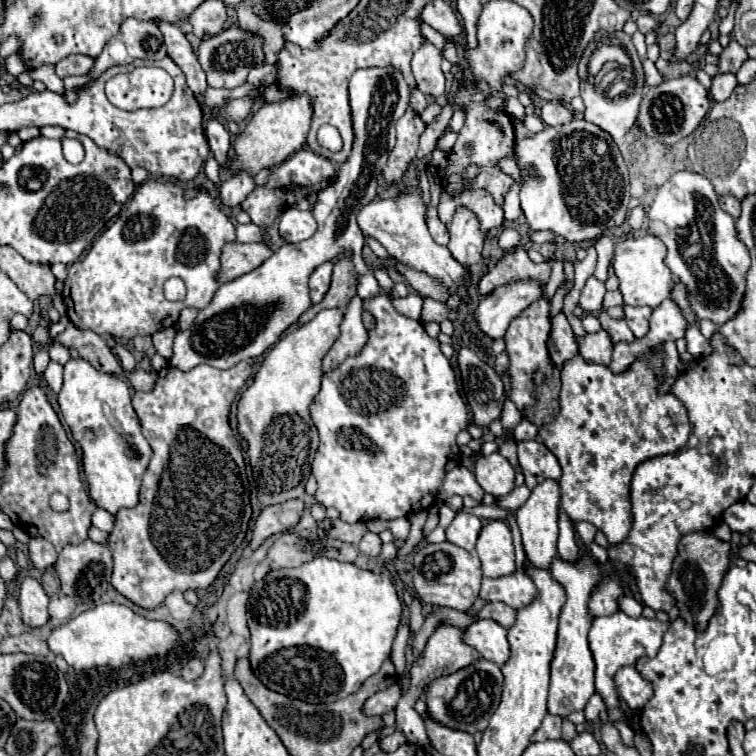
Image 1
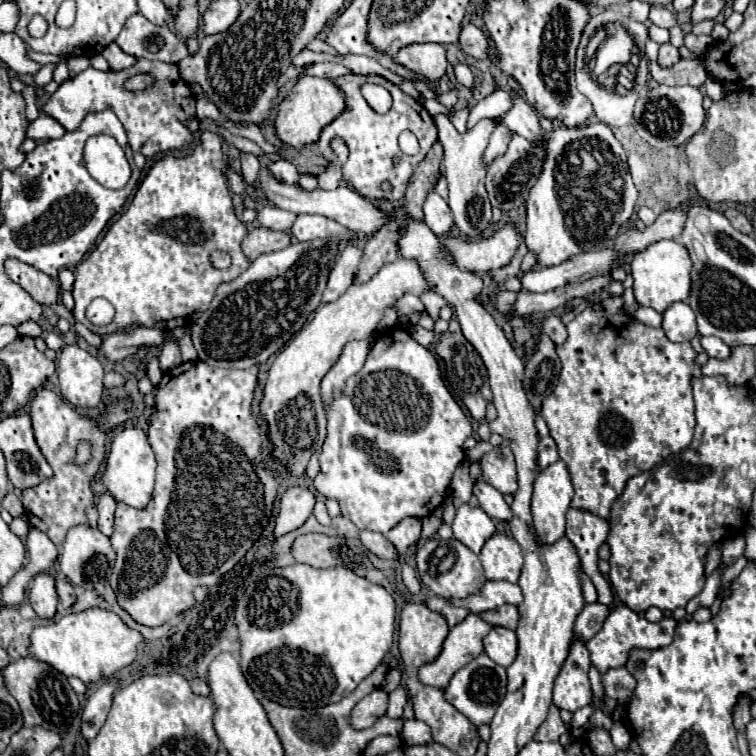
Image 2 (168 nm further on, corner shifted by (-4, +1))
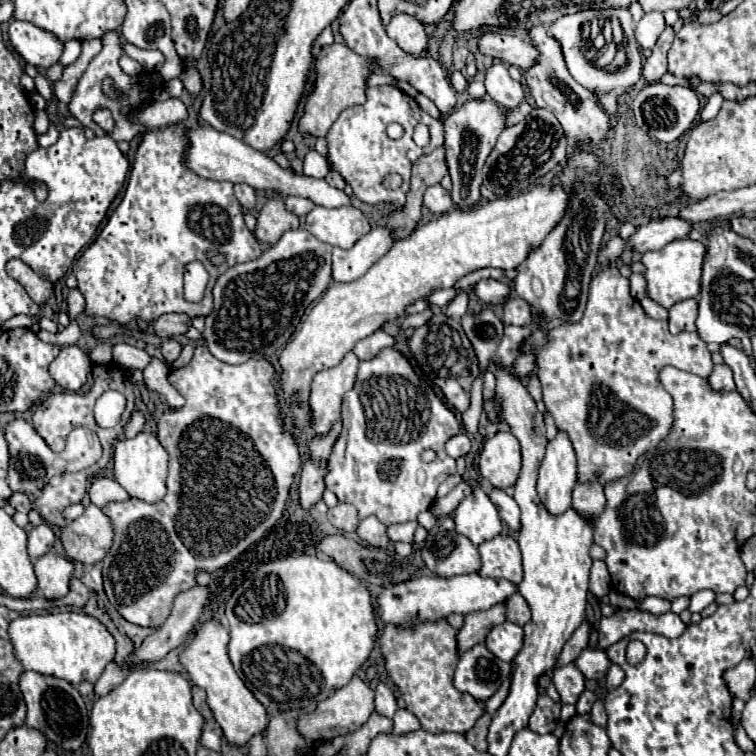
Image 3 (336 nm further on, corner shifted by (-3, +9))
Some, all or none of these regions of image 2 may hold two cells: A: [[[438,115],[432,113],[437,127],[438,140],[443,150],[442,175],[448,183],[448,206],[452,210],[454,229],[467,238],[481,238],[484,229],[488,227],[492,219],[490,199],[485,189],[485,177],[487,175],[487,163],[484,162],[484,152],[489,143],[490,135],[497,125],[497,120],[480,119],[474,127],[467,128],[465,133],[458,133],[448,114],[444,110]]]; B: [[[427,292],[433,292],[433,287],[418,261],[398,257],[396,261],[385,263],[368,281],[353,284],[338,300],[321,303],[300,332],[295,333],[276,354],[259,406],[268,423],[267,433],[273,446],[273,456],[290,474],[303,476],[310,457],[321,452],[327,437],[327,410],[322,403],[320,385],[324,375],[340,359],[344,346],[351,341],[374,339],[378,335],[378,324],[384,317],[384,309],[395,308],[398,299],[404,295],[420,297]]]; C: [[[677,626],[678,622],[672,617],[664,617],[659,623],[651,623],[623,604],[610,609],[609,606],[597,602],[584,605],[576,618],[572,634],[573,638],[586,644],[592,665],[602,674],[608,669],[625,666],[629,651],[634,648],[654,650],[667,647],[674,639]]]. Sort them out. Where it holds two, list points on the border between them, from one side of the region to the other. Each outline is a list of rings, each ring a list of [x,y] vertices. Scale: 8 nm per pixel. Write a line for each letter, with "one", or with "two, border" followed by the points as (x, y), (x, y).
A: one
B: one
C: two, border (610, 609), (599, 629), (584, 643)

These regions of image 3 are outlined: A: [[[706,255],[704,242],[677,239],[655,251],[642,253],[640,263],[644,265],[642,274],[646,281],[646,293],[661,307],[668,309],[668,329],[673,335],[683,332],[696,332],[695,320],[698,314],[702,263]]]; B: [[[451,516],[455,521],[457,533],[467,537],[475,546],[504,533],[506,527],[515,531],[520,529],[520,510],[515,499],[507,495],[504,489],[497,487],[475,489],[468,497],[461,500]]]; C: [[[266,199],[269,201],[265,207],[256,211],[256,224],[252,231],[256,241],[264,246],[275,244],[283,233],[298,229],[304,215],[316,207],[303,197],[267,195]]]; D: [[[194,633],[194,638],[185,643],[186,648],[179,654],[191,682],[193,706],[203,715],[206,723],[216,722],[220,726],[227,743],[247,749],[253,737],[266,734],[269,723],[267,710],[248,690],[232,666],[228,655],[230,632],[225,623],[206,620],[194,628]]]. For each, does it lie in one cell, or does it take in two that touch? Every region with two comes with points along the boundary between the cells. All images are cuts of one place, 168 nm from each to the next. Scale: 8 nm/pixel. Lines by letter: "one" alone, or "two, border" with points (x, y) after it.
A: two, border (696, 299), (694, 297), (684, 298), (668, 309)
B: two, border (487, 489), (488, 498), (494, 505), (505, 527)
C: two, border (284, 198), (284, 206), (301, 218)
D: two, border (191, 683), (197, 684), (206, 693), (205, 700), (214, 721)

